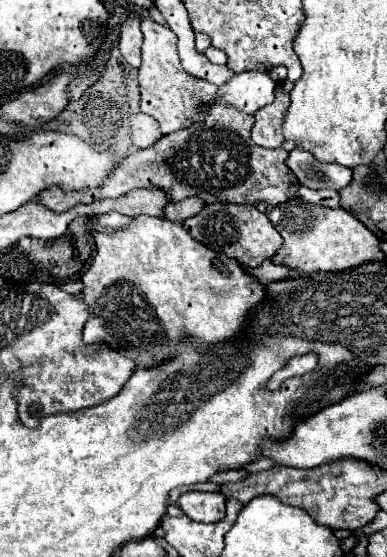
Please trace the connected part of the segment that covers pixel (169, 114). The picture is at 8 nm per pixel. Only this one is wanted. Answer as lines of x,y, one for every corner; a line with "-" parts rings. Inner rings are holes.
142,18
142,32
144,32
142,66
140,66
140,74
138,74
140,92
142,92
140,110
144,114
156,118
160,122
160,128
164,134
182,130
182,128
206,118
210,106
214,104
218,86
210,84
206,80
200,80
196,76
190,76
182,68
180,56
176,50
178,38
170,28
160,26
150,18

